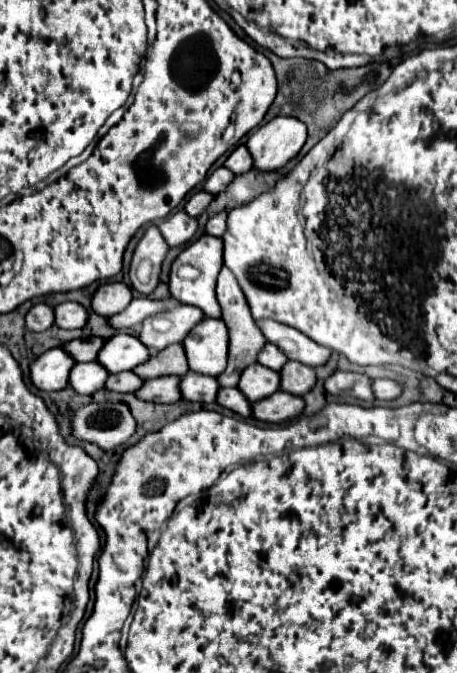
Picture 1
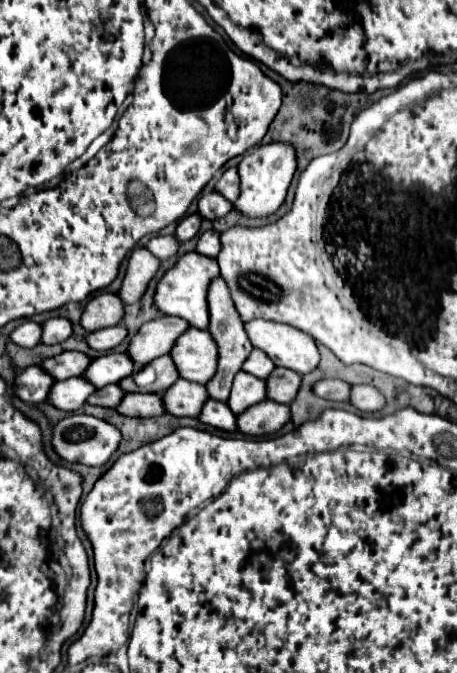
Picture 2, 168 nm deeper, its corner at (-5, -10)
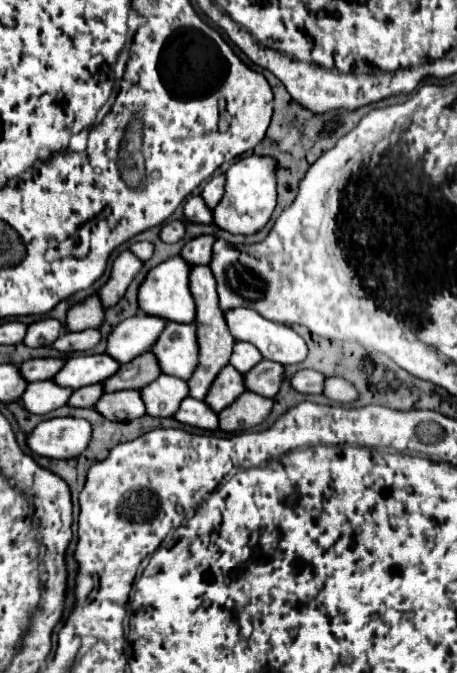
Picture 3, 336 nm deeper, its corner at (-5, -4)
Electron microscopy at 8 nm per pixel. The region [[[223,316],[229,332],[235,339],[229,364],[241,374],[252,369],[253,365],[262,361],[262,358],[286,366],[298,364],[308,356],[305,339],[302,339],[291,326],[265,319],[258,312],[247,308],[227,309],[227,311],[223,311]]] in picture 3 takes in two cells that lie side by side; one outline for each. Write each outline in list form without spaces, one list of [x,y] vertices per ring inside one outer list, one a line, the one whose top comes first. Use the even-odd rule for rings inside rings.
[[[247,308],[227,309],[227,311],[223,311],[223,316],[235,341],[252,343],[262,358],[268,359],[268,361],[275,361],[286,366],[298,364],[308,356],[308,346],[305,339],[302,339],[291,326],[265,319],[258,312]]]
[[[235,341],[232,354],[229,357],[229,364],[232,365],[232,368],[244,374],[252,369],[253,365],[257,365],[259,361],[262,361],[262,356],[252,343]]]

